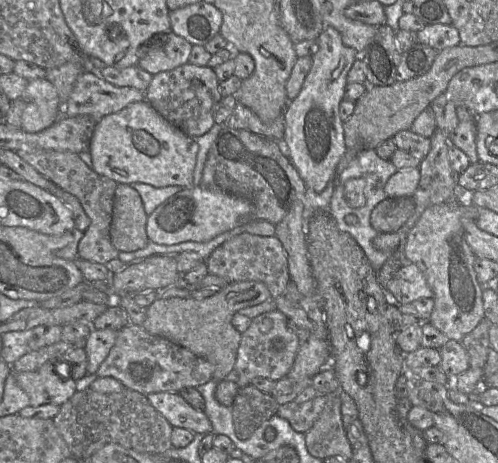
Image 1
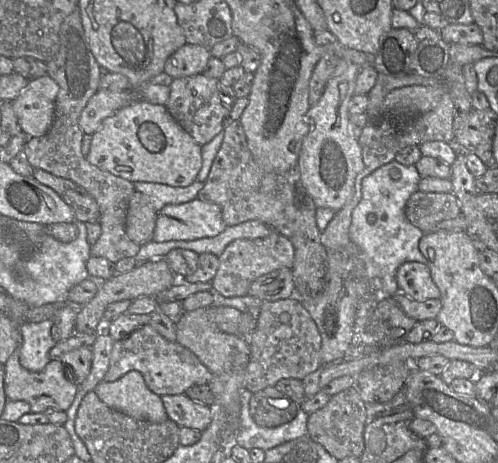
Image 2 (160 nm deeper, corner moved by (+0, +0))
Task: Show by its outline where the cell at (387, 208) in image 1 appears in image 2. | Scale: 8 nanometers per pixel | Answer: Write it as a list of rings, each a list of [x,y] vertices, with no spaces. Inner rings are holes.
[[[417,191],[405,206],[411,224],[424,234],[438,231],[465,232],[467,221],[454,193]]]

